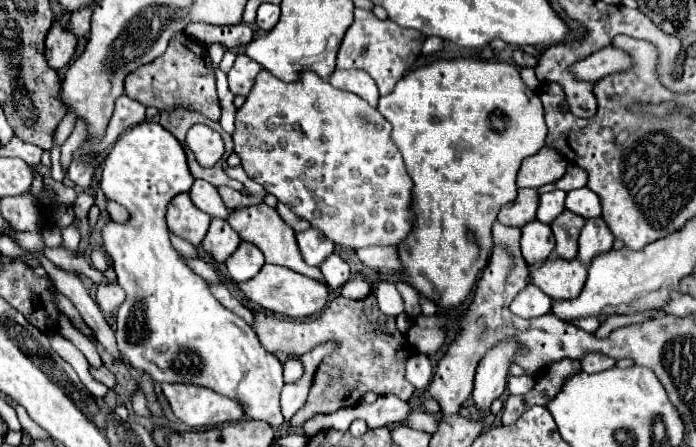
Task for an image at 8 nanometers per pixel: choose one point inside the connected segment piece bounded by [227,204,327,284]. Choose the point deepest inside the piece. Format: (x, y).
(261, 225)

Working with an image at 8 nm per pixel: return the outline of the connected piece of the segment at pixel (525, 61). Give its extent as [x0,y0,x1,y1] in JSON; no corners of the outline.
[513,50,537,68]

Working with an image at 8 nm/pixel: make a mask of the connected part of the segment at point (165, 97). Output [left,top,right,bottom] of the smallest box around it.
[125,32,221,122]

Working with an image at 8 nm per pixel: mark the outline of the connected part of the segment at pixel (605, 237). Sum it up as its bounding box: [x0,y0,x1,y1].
[577,218,615,264]

